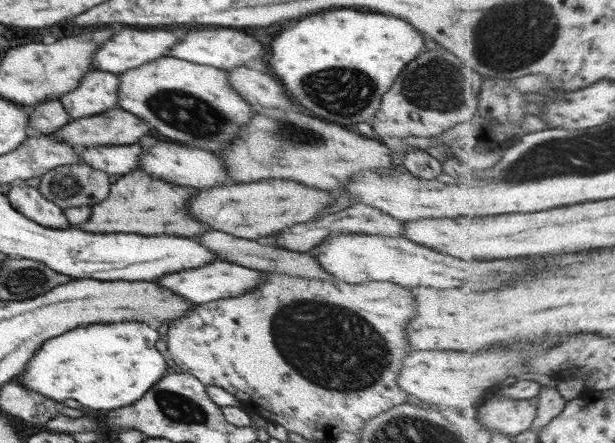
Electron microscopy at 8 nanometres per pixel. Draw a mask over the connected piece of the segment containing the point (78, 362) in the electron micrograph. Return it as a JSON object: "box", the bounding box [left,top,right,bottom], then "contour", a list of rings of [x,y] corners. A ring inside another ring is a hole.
{"box":[18,322,167,410],"contour":[[[142,322],[79,326],[45,341],[25,365],[18,382],[55,402],[77,400],[95,410],[126,407],[167,373],[167,363],[155,347],[160,337],[157,330]]]}

